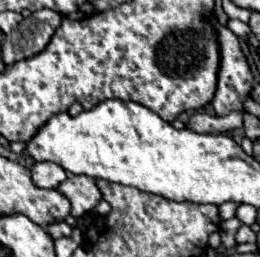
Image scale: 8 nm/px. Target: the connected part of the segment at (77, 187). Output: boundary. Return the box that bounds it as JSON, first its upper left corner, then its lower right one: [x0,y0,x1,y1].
[56,174,102,218]

